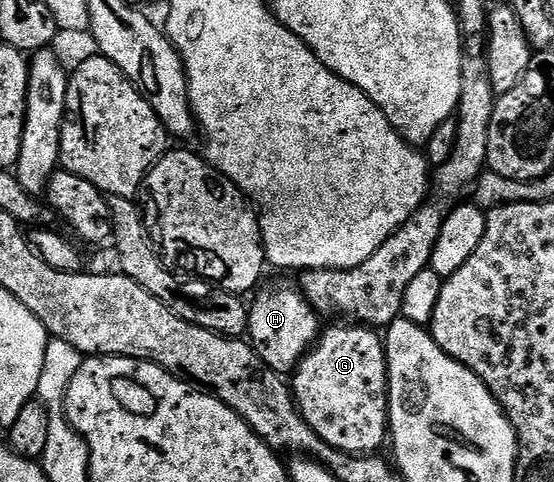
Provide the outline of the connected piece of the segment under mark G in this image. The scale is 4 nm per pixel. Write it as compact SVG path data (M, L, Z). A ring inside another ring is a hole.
M358 323L332 325L332 329L322 330L319 340L295 369L295 404L329 447L356 455L378 454L389 437L384 338L380 334L378 337L374 328Z

